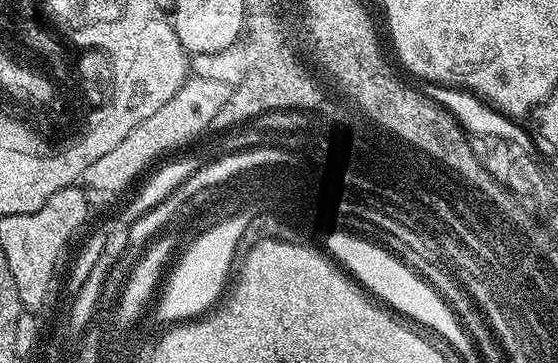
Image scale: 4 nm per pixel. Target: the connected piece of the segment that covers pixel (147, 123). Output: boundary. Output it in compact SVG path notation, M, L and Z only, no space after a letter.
M188 77L169 104L161 104L161 109L153 112L149 120L141 120L141 124L137 124L137 128L133 128L133 132L129 132L129 136L125 136L125 140L113 148L113 152L105 152L101 160L93 160L83 174L82 185L88 191L96 190L99 194L121 193L142 170L150 171L163 158L162 154L179 150L189 145L194 138L206 135L212 129L207 125L207 118L215 114L215 106L219 106L223 98L227 98L227 90L223 90L219 82L206 82L201 78L199 84L199 78Z

